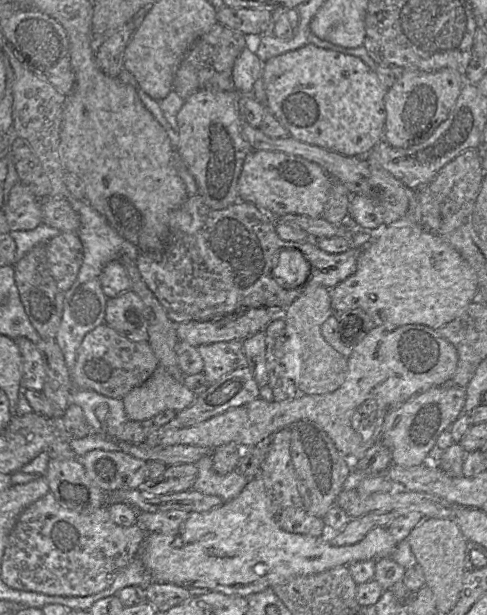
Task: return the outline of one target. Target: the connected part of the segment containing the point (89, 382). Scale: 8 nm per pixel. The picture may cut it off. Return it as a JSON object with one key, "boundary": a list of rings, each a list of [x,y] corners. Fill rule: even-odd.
{"boundary":[[[103,323],[83,338],[77,350],[76,363],[70,370],[70,379],[75,389],[92,390],[109,398],[122,399],[132,389],[143,384],[158,365],[147,341],[130,341]]]}

